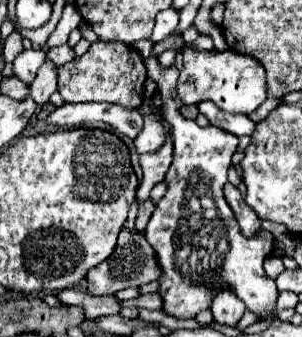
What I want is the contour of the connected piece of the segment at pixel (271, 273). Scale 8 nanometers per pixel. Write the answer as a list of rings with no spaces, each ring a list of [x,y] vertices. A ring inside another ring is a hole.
[[[273,255],[265,259],[263,267],[266,275],[269,276],[269,278],[273,278],[273,280],[277,278],[277,274],[281,274],[281,272],[285,270],[282,258]]]

